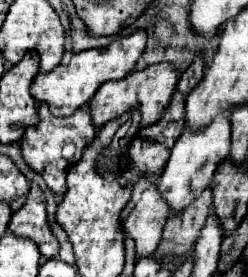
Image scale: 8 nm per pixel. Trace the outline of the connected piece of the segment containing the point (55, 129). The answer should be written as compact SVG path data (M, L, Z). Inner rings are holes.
M40 104L38 108L38 118L40 122L36 126L30 126L26 132L24 132L24 138L20 142L20 150L22 150L22 158L24 162L34 170L38 172L46 186L54 192L54 194L64 194L66 192L66 172L68 168L80 160L82 156L82 150L94 140L96 136L96 128L90 120L90 112L88 112L88 106L84 108L78 108L76 114L68 116L68 118L56 118L50 114L48 106L46 104ZM66 144L74 144L76 146L76 156L72 156L72 162L70 160L64 160L62 156L62 148Z

